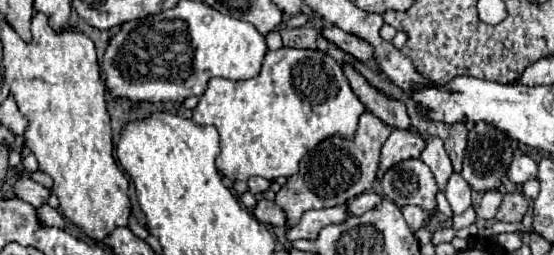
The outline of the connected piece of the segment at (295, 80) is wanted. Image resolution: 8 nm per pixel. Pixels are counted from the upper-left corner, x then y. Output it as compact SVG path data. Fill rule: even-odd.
M279 48L279 50L269 50L267 56L265 56L265 62L263 62L263 68L261 68L261 74L257 78L251 78L251 80L243 80L243 82L231 82L231 80L225 80L225 78L211 78L209 84L207 84L207 90L203 92L203 96L199 98L199 104L193 108L193 120L197 124L213 124L219 132L219 138L221 138L221 152L217 156L217 170L231 178L231 180L249 180L253 176L263 176L267 180L275 180L279 176L293 176L299 168L299 160L305 156L307 150L311 150L313 146L317 146L321 140L329 138L329 136L345 136L345 138L351 138L357 130L357 120L359 116L365 112L365 106L359 102L359 98L353 94L353 90L349 88L349 82L341 70L341 66L337 66L335 60L331 60L327 54L321 54L321 52L315 52L315 50L297 50L297 48Z

